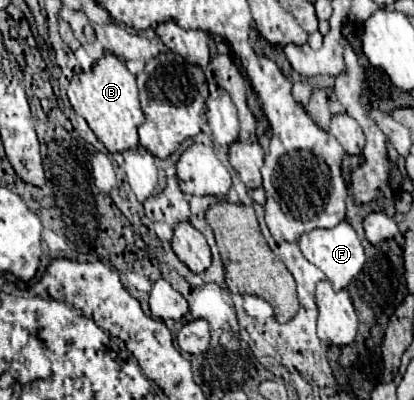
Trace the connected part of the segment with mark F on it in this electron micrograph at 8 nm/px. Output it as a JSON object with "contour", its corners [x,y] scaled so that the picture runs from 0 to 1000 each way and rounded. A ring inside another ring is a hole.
{"contour":[[[826,553],[807,573],[758,573],[749,583],[734,583],[725,593],[720,613],[725,613],[729,638],[792,693],[792,703],[802,708],[802,718],[812,728],[841,718],[841,708],[874,678],[879,653],[884,653],[884,638],[879,618],[870,608],[870,593],[860,588],[855,568],[841,553]]]}

